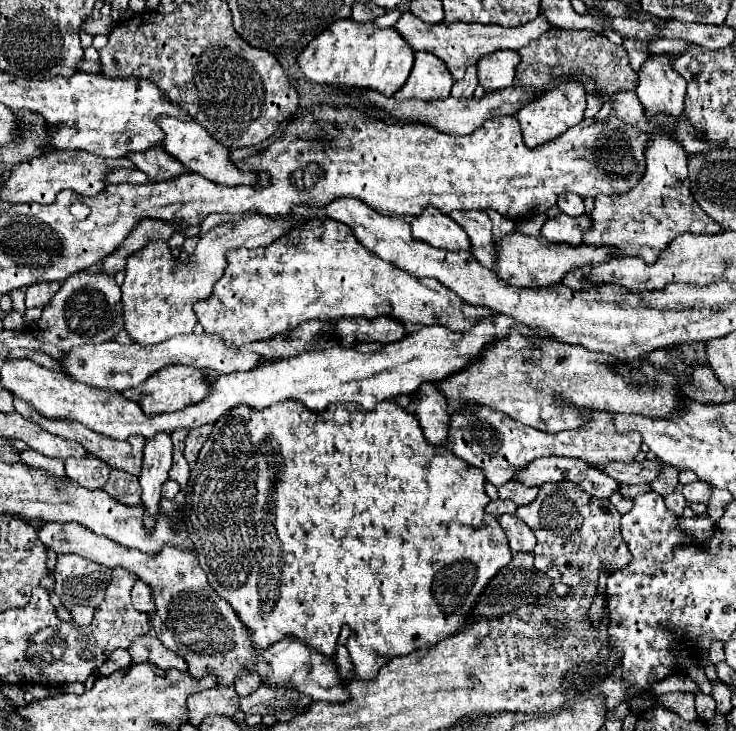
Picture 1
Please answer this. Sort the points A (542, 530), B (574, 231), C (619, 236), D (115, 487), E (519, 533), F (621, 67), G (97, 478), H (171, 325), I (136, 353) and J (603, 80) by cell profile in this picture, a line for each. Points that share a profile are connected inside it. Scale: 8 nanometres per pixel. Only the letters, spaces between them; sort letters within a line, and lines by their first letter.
A
B
C
D
E
F J
G
H
I

